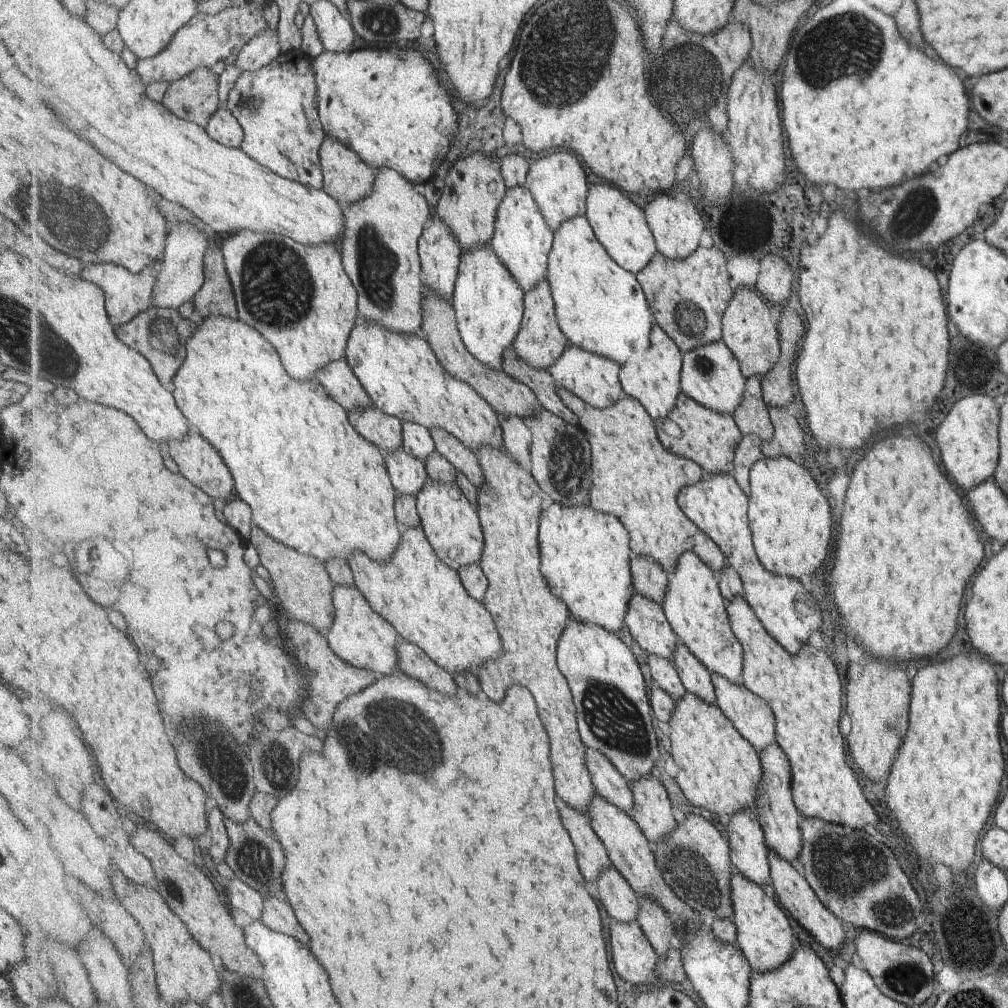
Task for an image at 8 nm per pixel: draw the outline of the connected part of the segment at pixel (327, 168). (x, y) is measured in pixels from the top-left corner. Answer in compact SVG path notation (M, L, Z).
M327 136L321 145L320 155L324 169L325 186L323 189L338 200L343 208L350 207L351 204L372 194L376 182L376 171L351 147Z

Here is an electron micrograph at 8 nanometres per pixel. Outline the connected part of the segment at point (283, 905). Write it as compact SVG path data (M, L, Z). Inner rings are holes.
M274 894L265 895L262 921L273 930L291 935L310 946L310 936L301 926L295 909L288 899L282 899Z

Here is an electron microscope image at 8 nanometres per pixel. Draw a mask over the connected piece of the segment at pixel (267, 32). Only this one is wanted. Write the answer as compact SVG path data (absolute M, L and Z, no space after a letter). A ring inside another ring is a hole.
M267 27L241 48L236 62L243 71L253 72L271 64L280 54L279 32Z

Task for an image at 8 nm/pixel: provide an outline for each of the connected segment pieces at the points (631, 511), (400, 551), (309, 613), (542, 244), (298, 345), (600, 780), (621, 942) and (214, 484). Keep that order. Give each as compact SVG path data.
M557 384L556 389L564 403L576 412L580 420L579 425L592 444L593 482L589 504L595 510L617 516L628 528L633 552L653 557L669 574L676 571L680 556L685 551L696 552L717 574L723 572L728 562L722 548L719 548L719 545L704 530L701 530L678 504L680 490L699 483L704 478L706 472L701 465L665 448L658 436L654 418L640 400L626 395L612 407L602 409L587 404L561 384Z
M402 526L400 546L388 561L373 560L366 552L357 551L350 556L349 563L354 572L355 585L372 607L399 631L400 638L424 648L438 665L450 673L469 671L473 666L475 668L471 671L477 672L484 662L500 655L502 638L492 613L484 603L469 594L460 572L441 560L422 526Z
M252 524L249 541L258 551L260 563L271 576L270 585L274 591L274 601L291 616L317 627L327 636L335 623L336 606L334 604L335 588L332 576L323 561L313 555L306 555L278 540L275 540L261 527Z
M527 185L511 187L497 211L492 247L503 264L517 277L525 292L548 278L548 260L555 239L544 213Z
M244 230L230 235L223 242L222 251L235 289L238 316L263 332L263 336L281 352L289 376L295 380L313 379L320 368L346 358L348 338L360 312L356 285L344 269L338 244L304 245L288 236Z
M587 747L587 764L596 792L632 816L636 806L630 782L600 750Z
M611 919L609 928L611 952L621 978L631 985L654 983L653 970L660 954L653 948L640 922L622 923Z
M193 430L189 432L187 439L171 441L169 452L172 460L178 465L179 472L185 475L193 484L196 484L210 497L220 498L223 502L233 494L236 482L225 462L224 456L213 446L200 432Z

